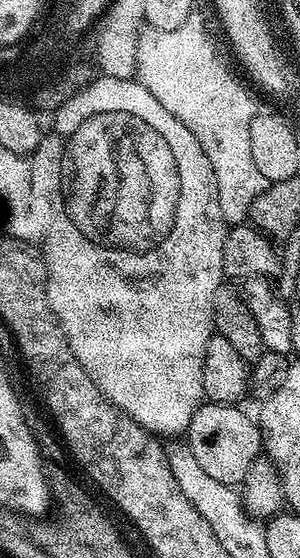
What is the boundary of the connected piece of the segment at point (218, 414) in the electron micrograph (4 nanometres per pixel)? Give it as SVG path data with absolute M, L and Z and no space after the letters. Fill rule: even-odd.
M201 402L186 432L186 445L198 465L202 465L203 471L210 473L214 481L229 485L243 484L246 469L250 469L252 462L262 455L262 432L257 420L240 409L227 403Z

